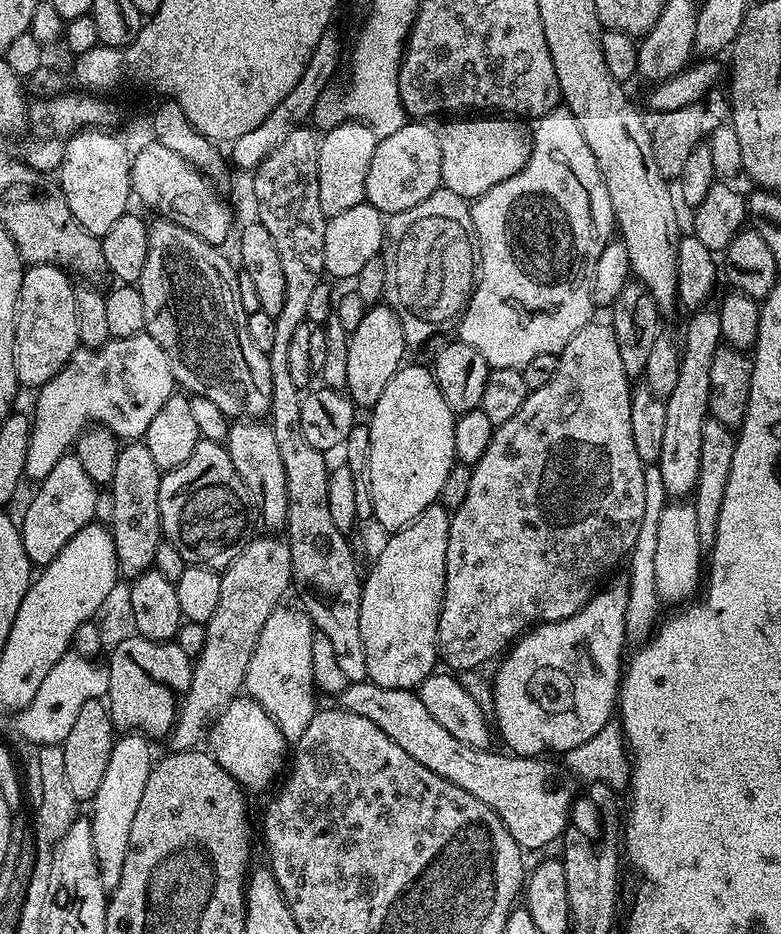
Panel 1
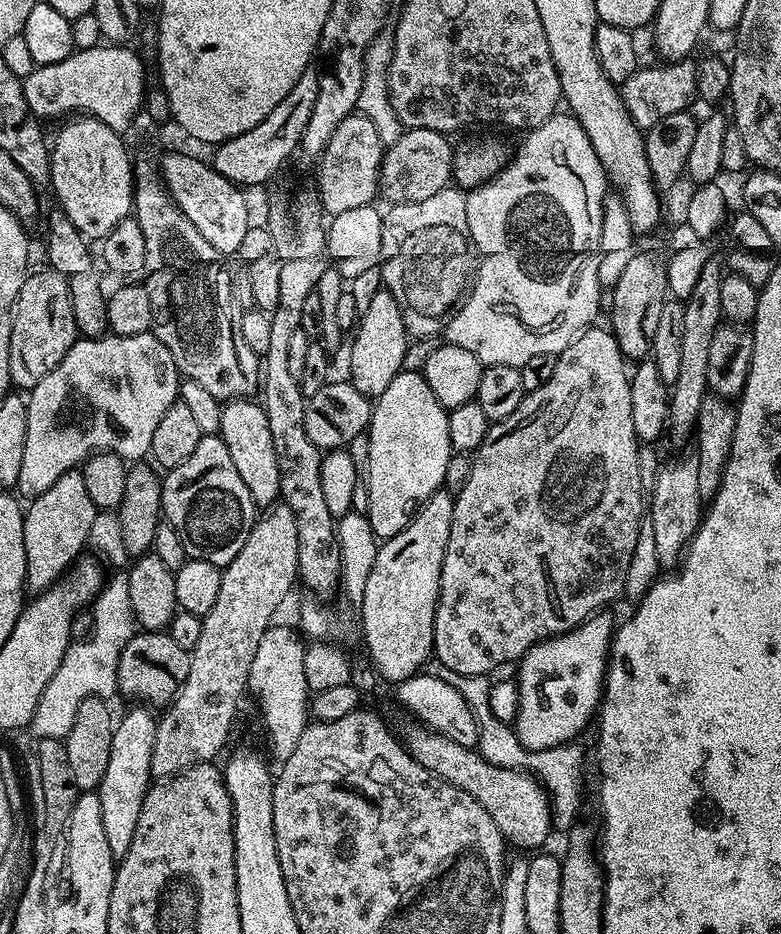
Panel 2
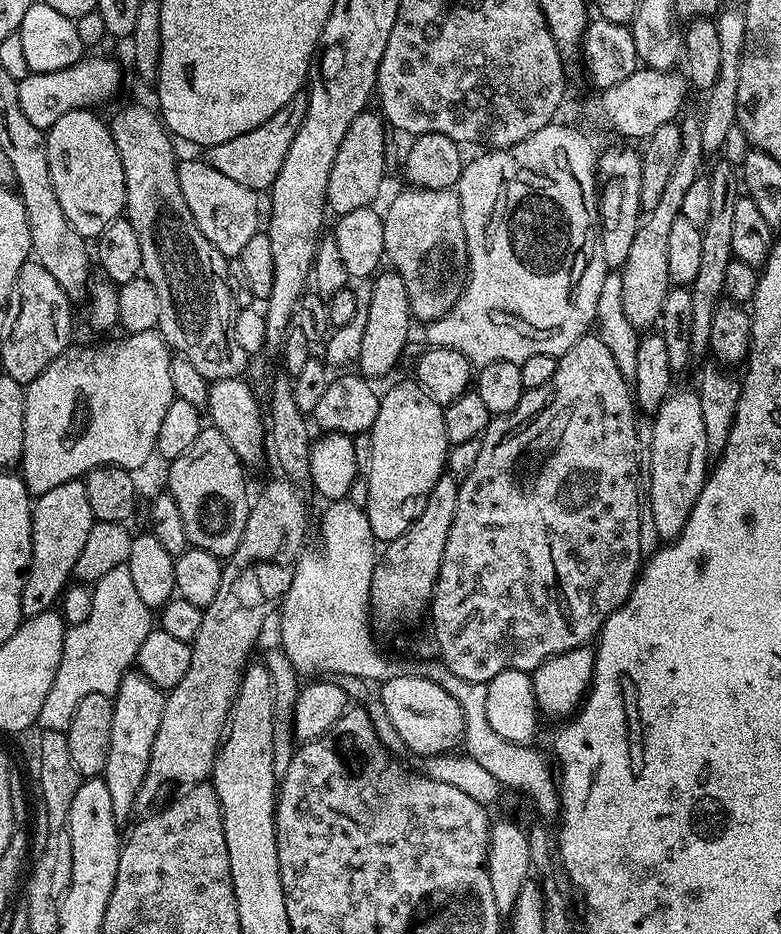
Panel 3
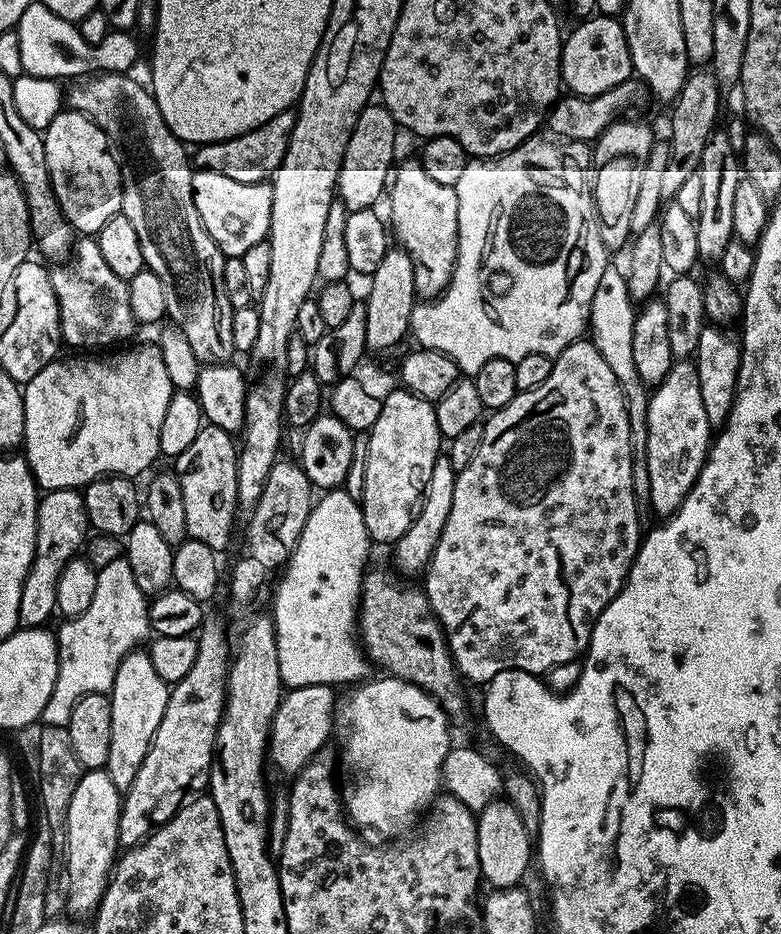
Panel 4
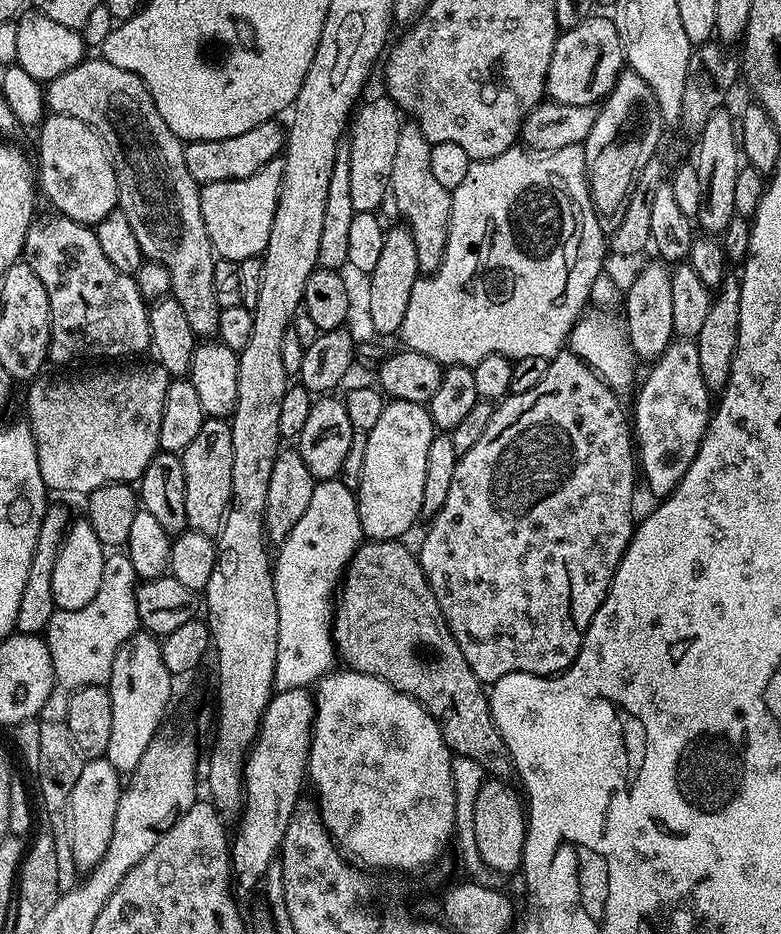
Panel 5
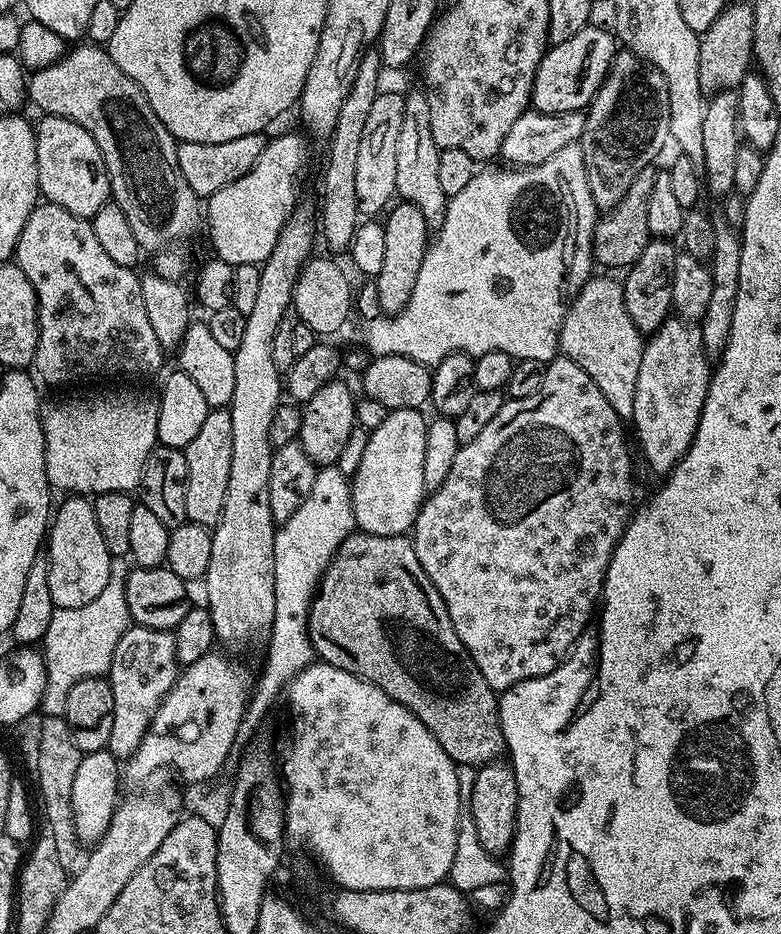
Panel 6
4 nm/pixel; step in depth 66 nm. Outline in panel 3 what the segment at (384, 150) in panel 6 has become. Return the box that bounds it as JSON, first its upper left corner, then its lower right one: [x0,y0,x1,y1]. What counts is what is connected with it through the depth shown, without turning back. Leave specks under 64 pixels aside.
[326,110,386,217]

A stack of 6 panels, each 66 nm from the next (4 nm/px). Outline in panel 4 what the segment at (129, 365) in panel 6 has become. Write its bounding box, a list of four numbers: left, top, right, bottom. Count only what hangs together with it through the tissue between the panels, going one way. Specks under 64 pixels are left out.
[51,239,138,350]

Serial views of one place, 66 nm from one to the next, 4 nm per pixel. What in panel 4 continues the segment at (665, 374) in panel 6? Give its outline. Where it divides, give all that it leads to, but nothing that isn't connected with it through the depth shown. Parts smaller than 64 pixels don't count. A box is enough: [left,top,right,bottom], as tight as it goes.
[642,359,714,518]

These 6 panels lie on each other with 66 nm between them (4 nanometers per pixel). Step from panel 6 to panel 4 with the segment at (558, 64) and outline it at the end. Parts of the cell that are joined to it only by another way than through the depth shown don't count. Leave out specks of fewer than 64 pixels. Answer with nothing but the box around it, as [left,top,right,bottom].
[560,14,633,96]

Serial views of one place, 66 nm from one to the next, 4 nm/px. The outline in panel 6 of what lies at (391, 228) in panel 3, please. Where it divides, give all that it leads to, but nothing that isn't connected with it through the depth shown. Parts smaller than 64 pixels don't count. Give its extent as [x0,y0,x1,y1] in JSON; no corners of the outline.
[394,91,450,230]

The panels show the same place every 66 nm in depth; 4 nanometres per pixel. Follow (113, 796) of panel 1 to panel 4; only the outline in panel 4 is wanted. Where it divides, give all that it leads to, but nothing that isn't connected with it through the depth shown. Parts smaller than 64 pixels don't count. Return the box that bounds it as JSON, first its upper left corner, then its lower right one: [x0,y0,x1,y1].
[106,650,169,790]

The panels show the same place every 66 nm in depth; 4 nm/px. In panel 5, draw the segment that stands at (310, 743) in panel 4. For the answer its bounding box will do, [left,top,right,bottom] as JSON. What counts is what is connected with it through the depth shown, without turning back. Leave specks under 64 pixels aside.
[230,687,316,893]

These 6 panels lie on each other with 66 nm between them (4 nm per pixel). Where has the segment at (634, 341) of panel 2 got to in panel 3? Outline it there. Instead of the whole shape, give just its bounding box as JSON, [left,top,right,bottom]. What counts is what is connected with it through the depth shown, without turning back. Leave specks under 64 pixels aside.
[619,115,701,329]

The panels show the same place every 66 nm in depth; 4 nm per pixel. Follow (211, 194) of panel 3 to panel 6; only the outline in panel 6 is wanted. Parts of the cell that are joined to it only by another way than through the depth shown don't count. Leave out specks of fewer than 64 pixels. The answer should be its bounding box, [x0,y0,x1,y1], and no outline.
[206,131,309,266]

